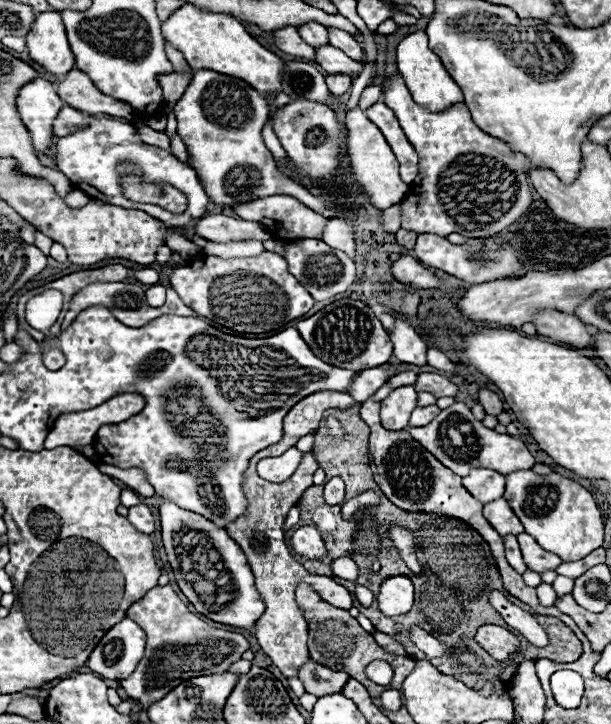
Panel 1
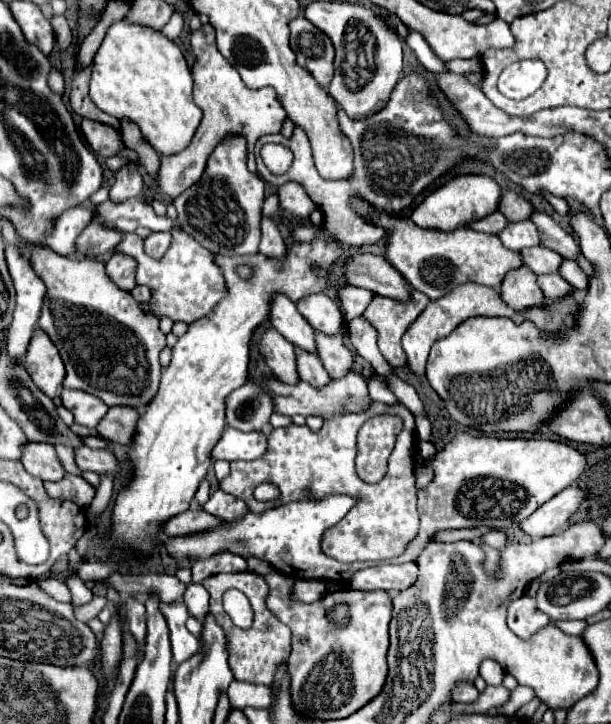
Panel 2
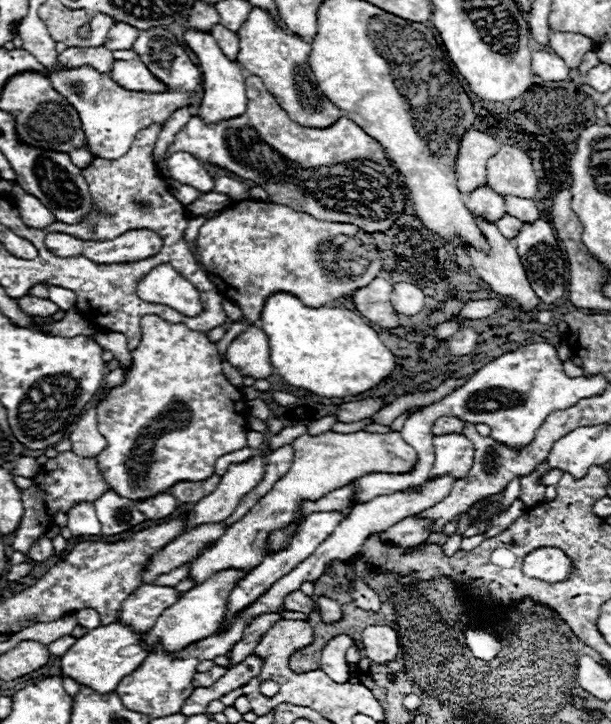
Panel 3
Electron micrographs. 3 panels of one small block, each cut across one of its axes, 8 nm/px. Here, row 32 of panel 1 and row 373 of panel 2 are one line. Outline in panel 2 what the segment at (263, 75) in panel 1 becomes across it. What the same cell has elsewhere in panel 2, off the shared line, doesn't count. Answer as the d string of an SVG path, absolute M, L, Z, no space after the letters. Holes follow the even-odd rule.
M318 238L312 242L292 242L292 248L282 258L268 258L260 252L248 254L248 256L220 256L214 254L214 262L224 274L228 294L214 306L214 310L202 318L202 322L194 322L194 326L188 326L188 332L176 342L172 348L172 362L162 372L160 390L150 402L150 408L146 408L146 414L140 416L138 432L132 442L130 458L134 462L134 478L132 482L120 490L114 506L112 516L112 530L110 530L110 548L124 548L124 550L136 550L142 556L148 556L154 546L162 544L162 530L160 524L174 514L186 512L192 504L192 498L198 490L200 480L206 476L206 470L210 466L210 450L218 442L218 438L224 432L224 414L226 414L226 398L232 390L246 384L248 380L248 364L250 364L250 342L256 328L266 324L270 320L270 302L276 294L288 296L292 302L298 302L300 298L306 298L308 294L326 292L328 282L328 268L338 262L342 256L342 244L332 238ZM238 264L250 264L254 266L256 274L250 280L238 278L234 268Z

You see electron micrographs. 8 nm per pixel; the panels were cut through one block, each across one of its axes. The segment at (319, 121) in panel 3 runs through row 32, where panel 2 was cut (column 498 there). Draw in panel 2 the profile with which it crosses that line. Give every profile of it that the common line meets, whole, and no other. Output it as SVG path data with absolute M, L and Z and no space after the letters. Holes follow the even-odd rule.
M352 202L352 206L370 222L378 222L380 226L388 228L388 246L386 258L388 262L404 276L408 282L424 292L430 300L438 300L444 294L452 292L456 286L466 282L476 282L488 288L500 288L504 276L510 270L524 266L522 256L518 252L508 250L498 236L482 234L472 230L470 226L462 226L462 230L454 230L454 234L442 234L436 230L422 230L404 216L388 216L382 214L366 202Z

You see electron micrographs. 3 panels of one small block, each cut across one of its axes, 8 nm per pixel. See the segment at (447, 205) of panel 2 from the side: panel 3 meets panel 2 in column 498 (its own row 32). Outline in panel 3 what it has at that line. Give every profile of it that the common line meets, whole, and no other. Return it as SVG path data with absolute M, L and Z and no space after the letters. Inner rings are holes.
M188 28L186 30L186 44L198 56L200 72L202 72L202 80L204 80L204 94L202 94L202 102L200 102L200 108L198 108L198 116L206 124L216 124L220 120L230 120L230 118L244 114L246 108L248 108L248 98L246 98L246 90L244 90L244 70L242 70L242 66L236 64L236 62L230 62L224 56L224 52L214 42L212 34L204 34L204 32L196 32L196 30Z

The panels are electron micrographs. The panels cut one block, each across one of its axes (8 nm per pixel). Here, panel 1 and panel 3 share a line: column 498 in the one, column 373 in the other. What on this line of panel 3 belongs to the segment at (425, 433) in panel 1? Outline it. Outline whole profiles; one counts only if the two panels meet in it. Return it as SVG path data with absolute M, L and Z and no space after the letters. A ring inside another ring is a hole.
M324 432L320 436L302 434L294 442L294 462L286 476L282 476L276 486L258 500L258 504L238 522L234 522L226 534L216 542L216 546L204 552L190 570L190 576L196 582L208 580L212 574L226 568L242 568L246 572L254 570L264 558L266 538L272 530L284 528L294 520L294 512L300 508L300 500L318 500L326 492L340 488L342 484L352 482L358 476L372 472L388 472L388 474L404 474L414 468L418 460L416 450L406 444L400 432L388 434L370 434L370 432L352 432L352 434L336 434Z

